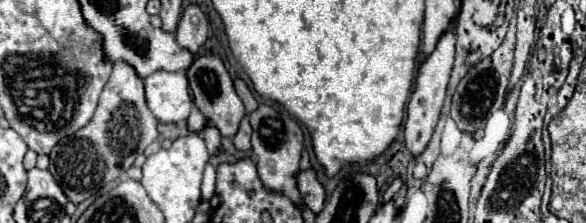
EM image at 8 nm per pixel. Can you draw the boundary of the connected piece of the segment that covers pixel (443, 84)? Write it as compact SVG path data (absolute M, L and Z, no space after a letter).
M451 30L441 36L435 52L431 56L427 56L419 68L419 76L415 80L415 90L413 90L411 100L407 104L407 120L405 120L405 146L411 152L411 156L419 156L427 148L431 134L437 126L441 106L443 106L443 100L447 94L447 82L451 76L453 56L455 56L455 32Z

